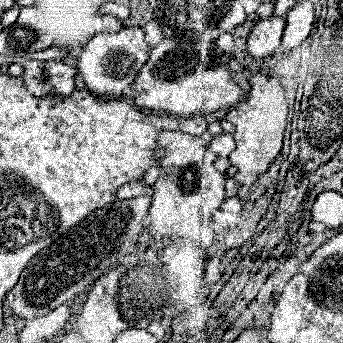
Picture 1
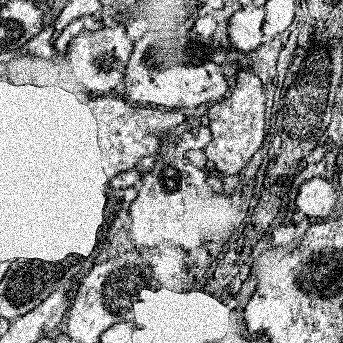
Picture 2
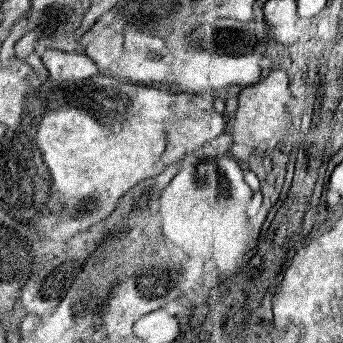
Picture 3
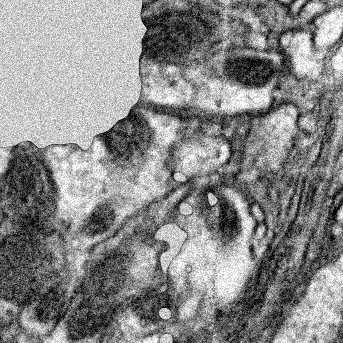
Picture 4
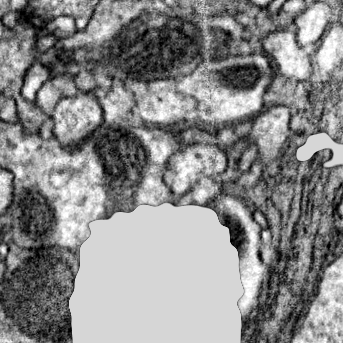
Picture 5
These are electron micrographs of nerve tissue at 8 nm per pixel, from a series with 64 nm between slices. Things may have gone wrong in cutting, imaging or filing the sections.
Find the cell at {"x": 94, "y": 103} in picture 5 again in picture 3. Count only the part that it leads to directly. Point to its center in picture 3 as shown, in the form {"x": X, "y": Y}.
{"x": 63, "y": 67}

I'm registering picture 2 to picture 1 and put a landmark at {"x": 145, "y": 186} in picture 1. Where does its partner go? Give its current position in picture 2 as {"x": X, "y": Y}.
{"x": 126, "y": 181}

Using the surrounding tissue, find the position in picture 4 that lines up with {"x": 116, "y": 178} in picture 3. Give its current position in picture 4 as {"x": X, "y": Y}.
{"x": 121, "y": 200}

